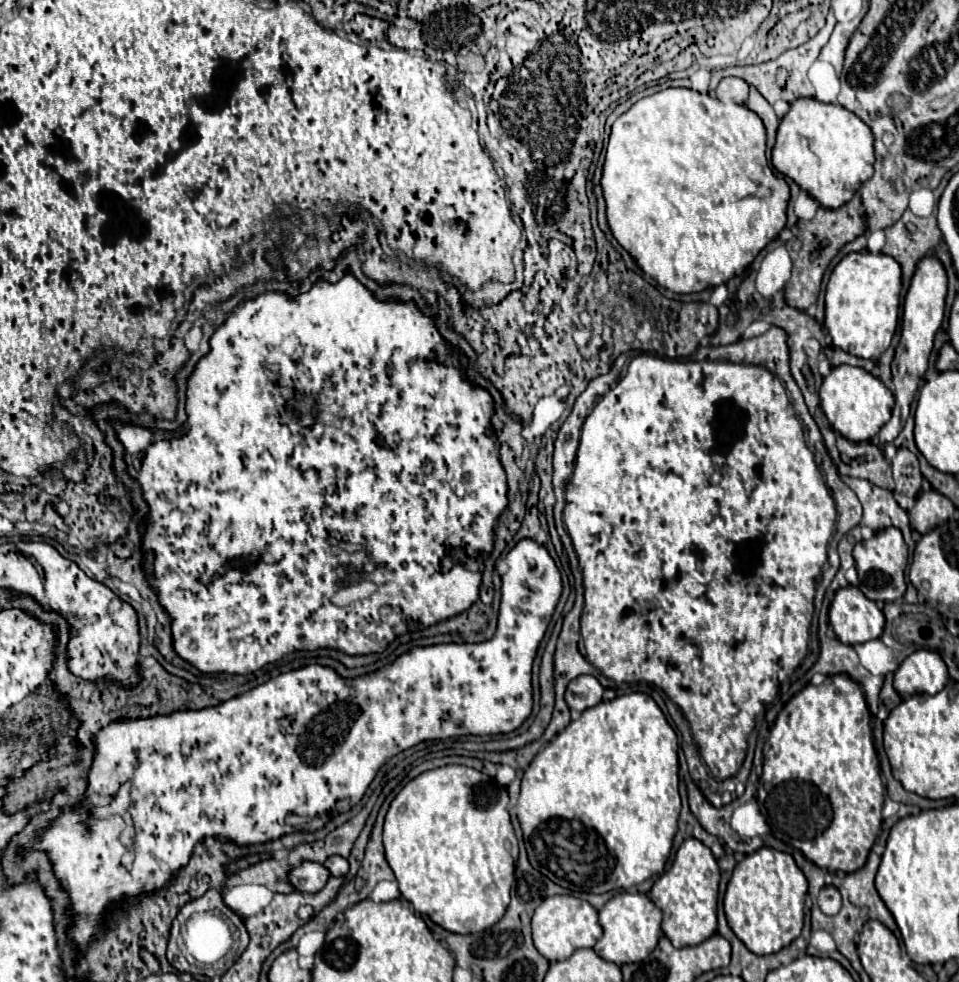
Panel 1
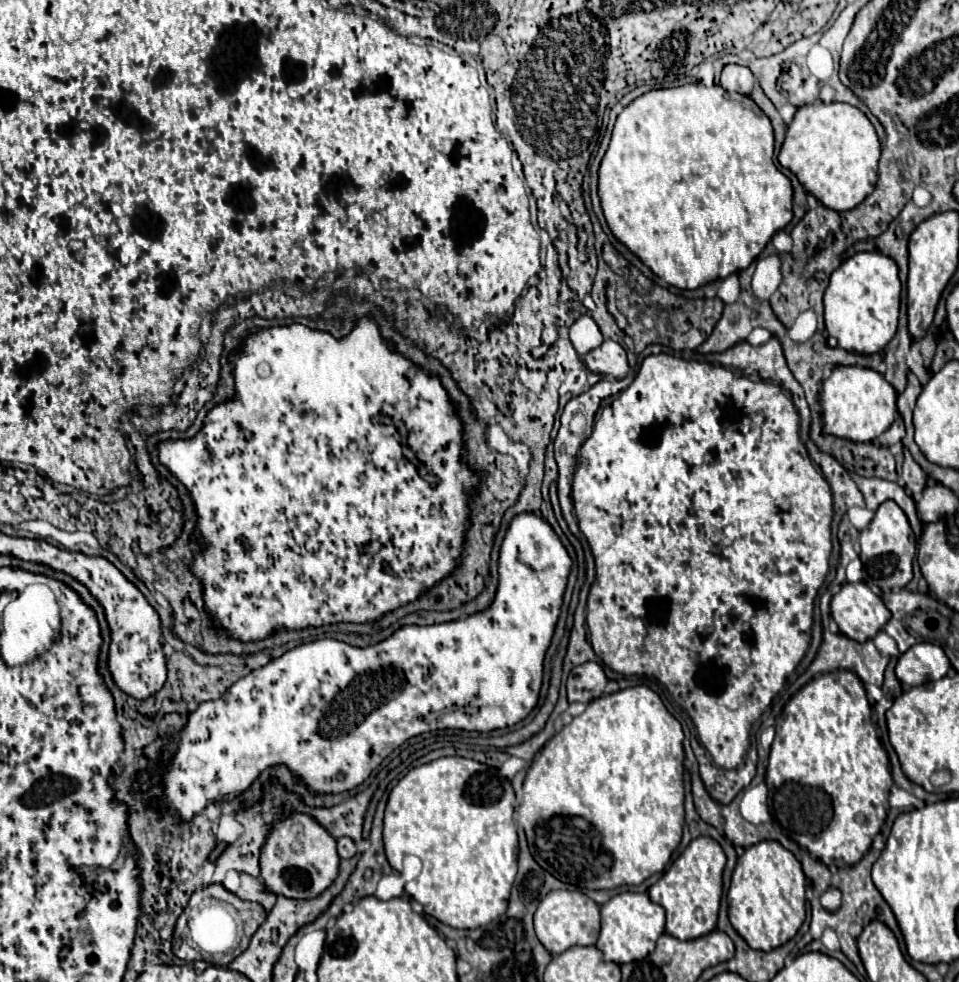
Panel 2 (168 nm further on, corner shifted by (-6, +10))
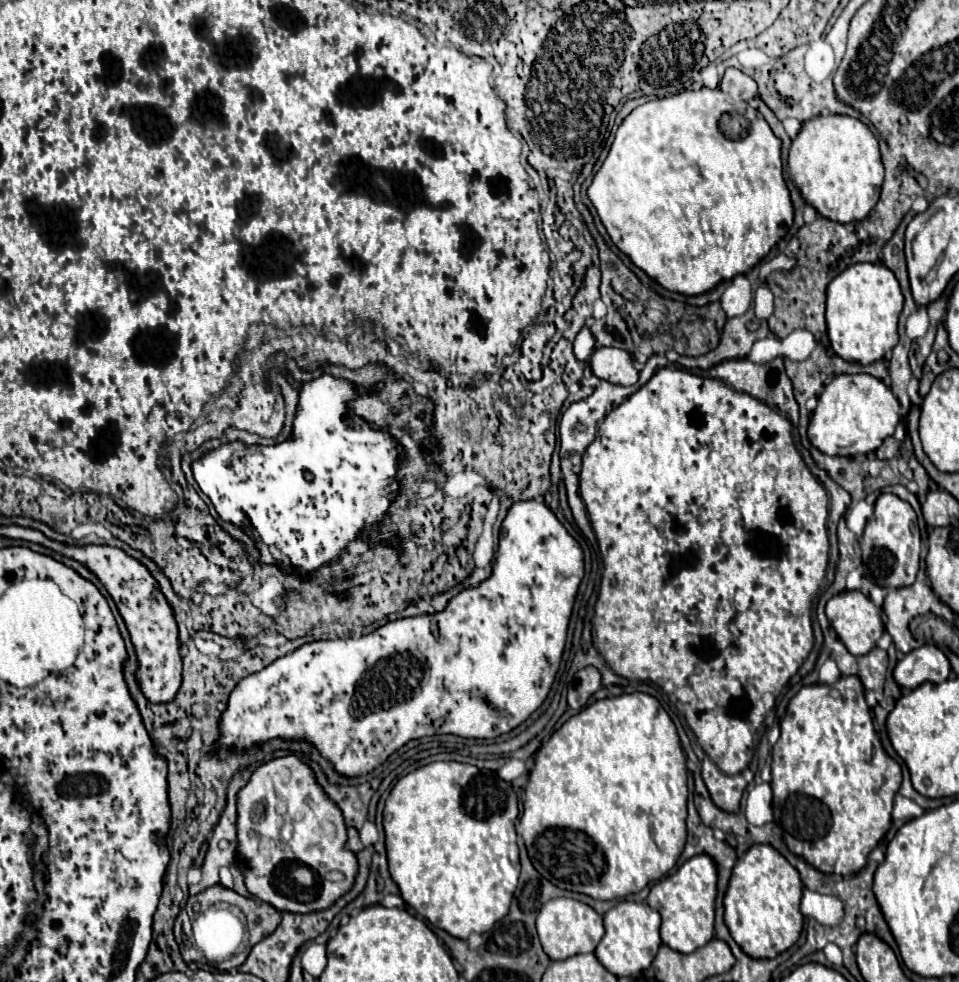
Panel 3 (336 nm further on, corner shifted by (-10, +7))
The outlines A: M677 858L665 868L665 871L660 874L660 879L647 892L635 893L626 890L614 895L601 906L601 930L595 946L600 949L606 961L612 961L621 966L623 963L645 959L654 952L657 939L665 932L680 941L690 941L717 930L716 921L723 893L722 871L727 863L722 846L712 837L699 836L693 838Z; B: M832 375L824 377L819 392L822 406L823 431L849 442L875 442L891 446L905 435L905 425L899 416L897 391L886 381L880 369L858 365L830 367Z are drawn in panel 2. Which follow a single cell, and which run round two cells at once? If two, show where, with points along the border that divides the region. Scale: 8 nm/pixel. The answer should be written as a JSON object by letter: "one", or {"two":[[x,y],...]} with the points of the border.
{"A":{"two":[[647,891],[649,898],[657,902],[665,911],[665,931]]},"B":{"two":[[898,416],[893,419],[890,426],[878,440]]}}

